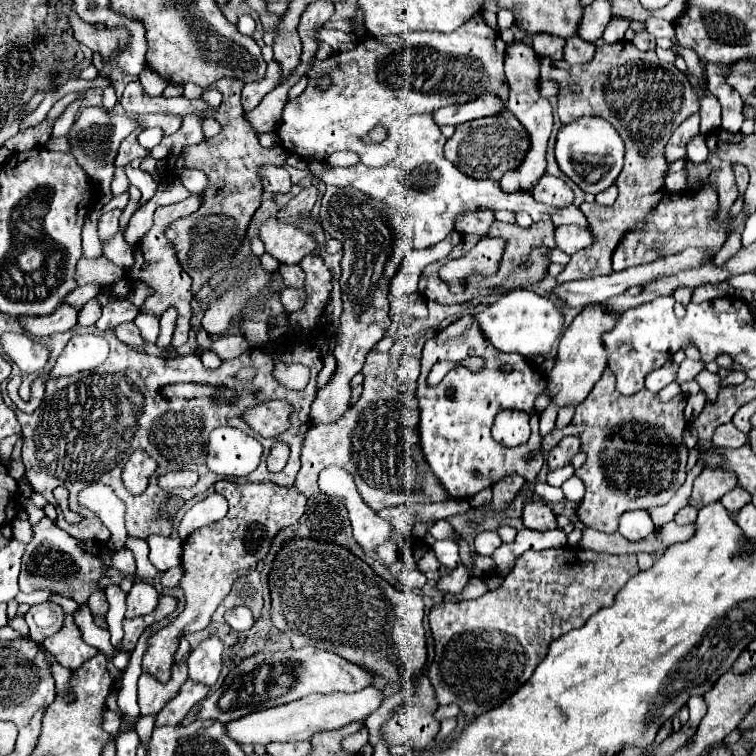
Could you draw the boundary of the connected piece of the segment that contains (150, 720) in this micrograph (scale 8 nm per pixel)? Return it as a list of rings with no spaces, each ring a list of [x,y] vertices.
[[[141,715],[137,721],[137,727],[135,727],[135,731],[137,731],[147,753],[149,753],[149,735],[153,733],[153,723],[155,723],[155,715],[147,715],[147,717]]]

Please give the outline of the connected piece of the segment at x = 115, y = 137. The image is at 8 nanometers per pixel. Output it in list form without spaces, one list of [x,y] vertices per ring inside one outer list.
[[[87,107],[81,111],[81,115],[75,119],[73,127],[65,135],[71,145],[71,155],[77,159],[79,167],[85,169],[85,173],[93,181],[113,181],[115,171],[115,157],[121,141],[129,137],[137,127],[161,127],[165,135],[173,135],[181,127],[181,119],[173,115],[143,115],[143,117],[127,117],[127,115],[111,115],[103,107]]]

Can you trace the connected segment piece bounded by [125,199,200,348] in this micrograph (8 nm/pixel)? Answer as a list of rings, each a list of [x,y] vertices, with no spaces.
[[[179,201],[173,205],[165,205],[165,207],[157,207],[155,215],[153,215],[153,227],[147,231],[147,235],[143,235],[139,239],[139,243],[135,245],[135,265],[129,267],[125,271],[125,279],[131,281],[133,285],[139,281],[149,289],[155,289],[155,293],[151,297],[147,297],[141,305],[141,311],[149,311],[149,315],[163,315],[169,307],[177,309],[177,321],[175,321],[175,333],[173,333],[171,344],[178,348],[188,341],[189,337],[189,321],[191,321],[191,277],[179,267],[175,255],[171,255],[171,247],[169,243],[165,243],[167,239],[163,237],[163,231],[167,227],[167,223],[179,219],[179,217],[187,217],[191,213],[195,213],[199,209],[199,201]]]

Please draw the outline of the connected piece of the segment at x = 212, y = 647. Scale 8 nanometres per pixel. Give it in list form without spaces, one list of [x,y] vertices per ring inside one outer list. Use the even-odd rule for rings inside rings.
[[[209,637],[203,643],[199,643],[197,649],[191,651],[187,661],[189,679],[213,687],[221,673],[221,651],[223,651],[223,643],[217,637]]]

